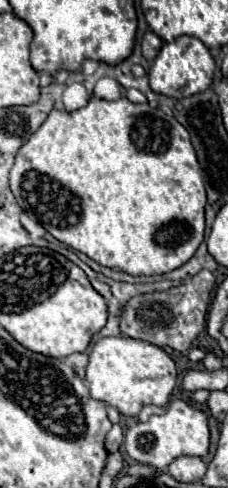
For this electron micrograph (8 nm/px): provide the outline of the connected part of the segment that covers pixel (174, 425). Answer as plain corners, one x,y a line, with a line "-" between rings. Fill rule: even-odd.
172,399
164,415
154,415
146,423
132,425
124,435
124,449
130,459
138,463
152,465
164,471
174,459
184,455
204,457
210,447
210,427
208,417
202,409
196,409
190,399

